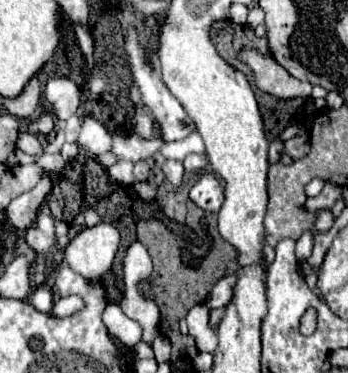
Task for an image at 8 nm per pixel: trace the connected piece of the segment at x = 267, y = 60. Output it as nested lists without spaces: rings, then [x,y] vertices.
[[[241,49],[237,53],[237,59],[251,67],[259,91],[275,97],[295,97],[299,93],[301,81],[291,77],[283,67],[279,67],[271,55],[257,49]]]

